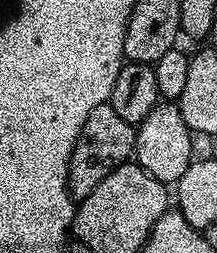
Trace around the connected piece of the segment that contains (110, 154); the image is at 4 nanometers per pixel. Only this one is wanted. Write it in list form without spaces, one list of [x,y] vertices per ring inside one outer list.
[[[101,103],[88,113],[88,121],[84,121],[84,129],[80,129],[80,137],[72,149],[72,157],[68,165],[68,177],[66,185],[70,188],[70,194],[75,200],[82,200],[112,173],[121,163],[127,162],[134,153],[135,124],[124,121],[116,109],[112,109],[110,103]]]

